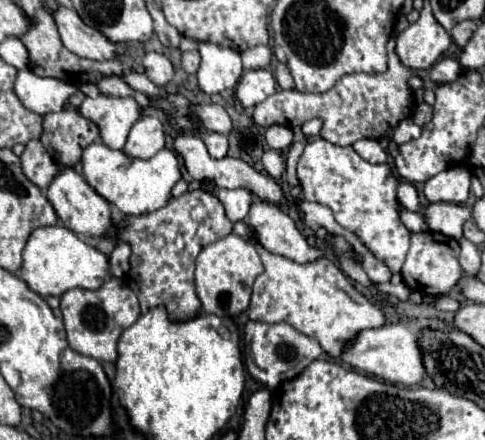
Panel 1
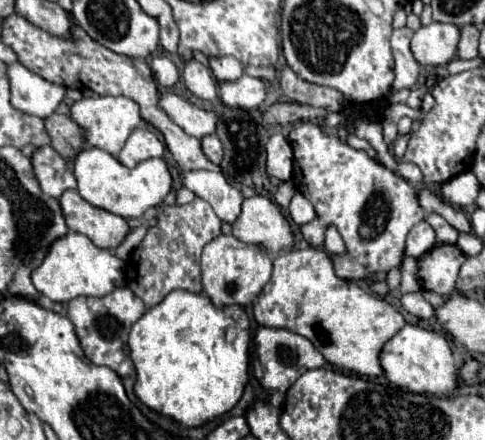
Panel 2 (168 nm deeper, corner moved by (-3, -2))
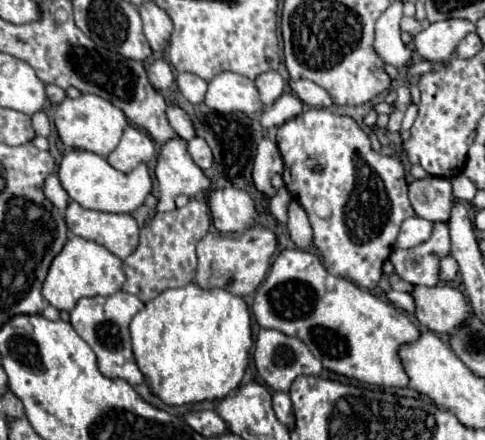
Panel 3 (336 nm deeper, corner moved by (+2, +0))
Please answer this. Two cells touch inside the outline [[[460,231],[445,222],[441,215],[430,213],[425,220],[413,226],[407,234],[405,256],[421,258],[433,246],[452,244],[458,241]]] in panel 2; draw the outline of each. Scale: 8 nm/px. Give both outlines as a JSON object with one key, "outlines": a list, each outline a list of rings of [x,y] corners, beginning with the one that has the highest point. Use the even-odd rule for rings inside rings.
{"outlines":[[[[436,213],[426,214],[424,221],[427,221],[435,231],[436,242],[434,246],[445,244],[455,245],[457,243],[460,231],[457,231],[449,223],[446,223],[441,215]]],[[[420,221],[407,234],[405,256],[421,258],[436,242],[435,231],[427,221]]]]}

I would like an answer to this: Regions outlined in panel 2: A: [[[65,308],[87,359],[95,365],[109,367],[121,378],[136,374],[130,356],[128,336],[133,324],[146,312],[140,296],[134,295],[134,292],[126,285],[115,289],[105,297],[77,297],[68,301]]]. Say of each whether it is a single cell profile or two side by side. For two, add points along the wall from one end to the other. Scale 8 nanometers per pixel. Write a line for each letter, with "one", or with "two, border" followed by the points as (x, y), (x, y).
A: one

